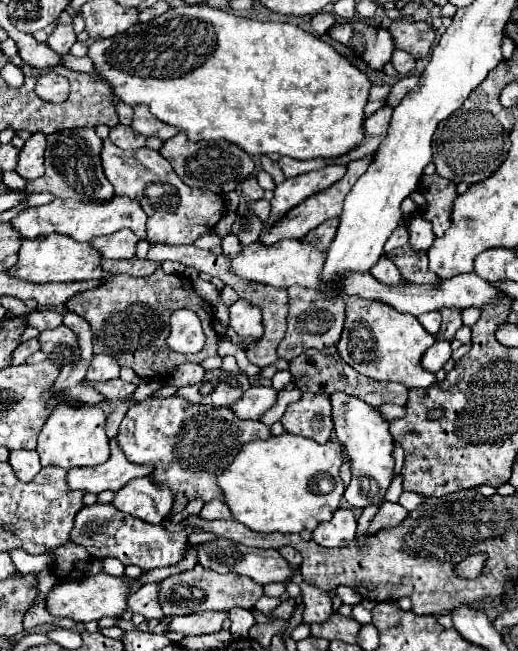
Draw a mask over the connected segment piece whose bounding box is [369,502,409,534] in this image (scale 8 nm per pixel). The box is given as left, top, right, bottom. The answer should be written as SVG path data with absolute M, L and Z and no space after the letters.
M383 502L377 516L373 518L371 526L369 526L369 534L375 534L379 530L385 530L385 528L393 528L397 524L401 524L405 520L409 512L401 506L401 504L391 504L391 502Z

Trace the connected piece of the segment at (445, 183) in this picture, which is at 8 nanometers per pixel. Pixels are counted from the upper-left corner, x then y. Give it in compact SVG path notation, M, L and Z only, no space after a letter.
M437 174L425 176L425 184L421 186L421 192L425 194L427 206L425 206L425 220L429 220L433 224L433 234L437 238L443 236L443 232L449 228L451 220L451 206L453 200L459 196L457 194L457 186L451 180L445 180Z

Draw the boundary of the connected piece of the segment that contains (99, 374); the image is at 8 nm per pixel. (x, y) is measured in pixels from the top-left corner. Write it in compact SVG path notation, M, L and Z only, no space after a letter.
M95 354L85 378L87 380L111 380L111 378L119 378L119 364L111 356Z

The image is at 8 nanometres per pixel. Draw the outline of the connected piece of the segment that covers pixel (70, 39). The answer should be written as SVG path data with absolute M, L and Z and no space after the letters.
M59 24L47 38L47 46L57 54L67 54L73 44L75 44L75 32L71 24Z

